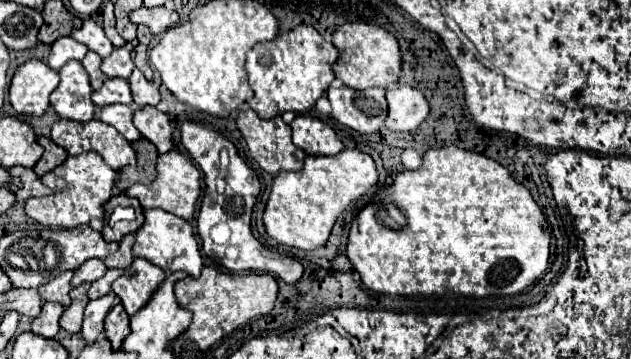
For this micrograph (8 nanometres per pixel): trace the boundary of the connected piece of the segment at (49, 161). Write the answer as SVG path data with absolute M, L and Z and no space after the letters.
M44 136L38 138L38 144L44 148L44 154L34 166L34 172L42 178L46 172L52 172L56 166L60 166L68 158L68 152L64 152L64 148L56 146L50 138L44 138Z

